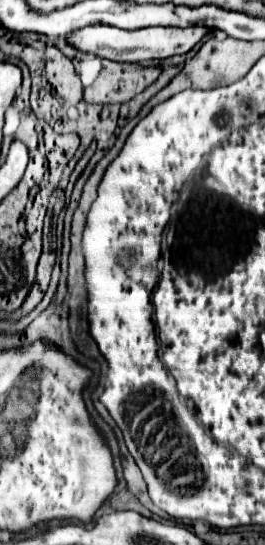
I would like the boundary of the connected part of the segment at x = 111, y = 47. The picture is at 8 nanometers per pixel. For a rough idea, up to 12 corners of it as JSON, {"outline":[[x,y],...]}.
{"outline":[[87,26],[69,44],[115,62],[187,54],[209,26]]}

